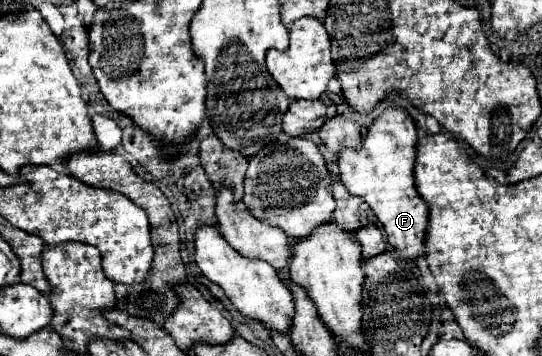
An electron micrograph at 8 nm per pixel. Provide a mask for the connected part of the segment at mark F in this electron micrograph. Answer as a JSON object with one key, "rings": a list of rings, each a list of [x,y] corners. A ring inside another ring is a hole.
{"rings":[[[390,101],[390,107],[374,119],[368,131],[362,137],[358,149],[340,151],[338,167],[340,167],[340,181],[352,193],[362,197],[370,209],[376,213],[378,221],[382,223],[384,235],[390,245],[402,251],[404,259],[416,259],[424,255],[424,233],[428,225],[428,205],[420,199],[414,191],[414,155],[416,155],[416,125],[412,117]]]}

